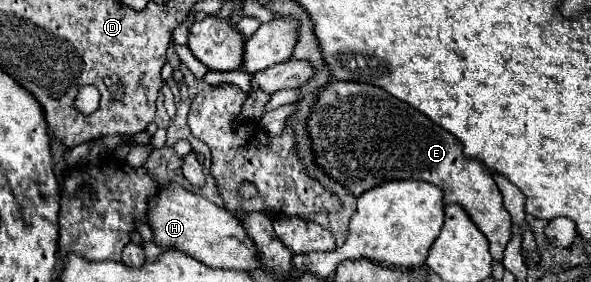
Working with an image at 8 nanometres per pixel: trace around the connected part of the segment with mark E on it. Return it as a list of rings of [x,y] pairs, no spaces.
[[[332,81],[318,89],[318,103],[314,113],[308,121],[312,149],[316,161],[340,183],[344,183],[356,197],[364,191],[372,189],[374,185],[394,181],[394,179],[418,179],[434,183],[444,191],[444,203],[458,203],[466,209],[478,229],[490,241],[490,253],[494,261],[502,261],[502,253],[506,243],[512,237],[512,217],[502,205],[502,193],[492,177],[492,171],[486,169],[484,163],[468,159],[462,153],[462,143],[446,129],[430,121],[424,113],[410,107],[408,103],[392,97],[388,91],[366,85],[366,83],[352,83],[352,81]]]

